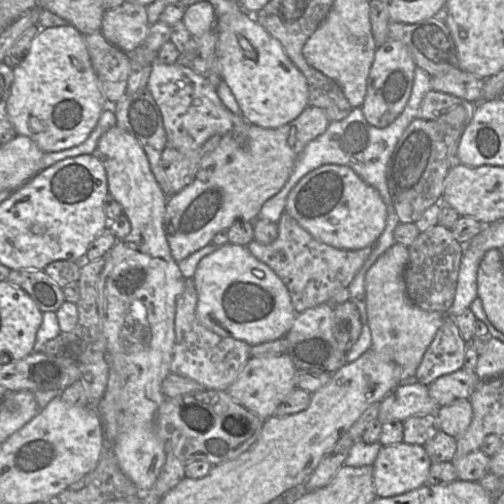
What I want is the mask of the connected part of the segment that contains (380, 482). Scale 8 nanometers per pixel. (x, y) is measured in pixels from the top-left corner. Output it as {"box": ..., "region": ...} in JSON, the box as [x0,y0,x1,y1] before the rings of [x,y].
{"box":[373,441,432,497],"region":[[[404,441],[382,446],[373,466],[377,497],[392,497],[426,485],[432,463],[424,445]]]}

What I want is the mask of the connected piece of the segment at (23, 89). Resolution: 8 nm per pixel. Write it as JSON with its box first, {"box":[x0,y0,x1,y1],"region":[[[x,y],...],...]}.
{"box":[6,26,105,153],"region":[[[74,26],[41,28],[23,60],[13,67],[13,74],[6,111],[17,135],[29,137],[44,153],[72,148],[87,139],[104,110],[105,99],[92,68],[84,35]]]}

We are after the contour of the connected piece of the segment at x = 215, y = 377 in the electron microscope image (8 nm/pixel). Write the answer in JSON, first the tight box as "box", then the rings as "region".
{"box":[170,279,251,390],"region":[[[186,279],[185,290],[176,304],[175,342],[170,373],[188,377],[207,390],[226,390],[251,358],[249,344],[222,337],[203,326],[197,318],[198,294],[193,279]]]}

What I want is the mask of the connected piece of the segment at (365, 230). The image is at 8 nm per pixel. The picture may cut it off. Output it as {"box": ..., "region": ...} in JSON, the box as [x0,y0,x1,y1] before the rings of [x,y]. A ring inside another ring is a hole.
{"box":[285,164,388,250],"region":[[[326,164],[305,175],[290,191],[285,212],[317,241],[345,250],[374,246],[386,227],[388,215],[379,191],[363,181],[350,167],[338,164]]]}

